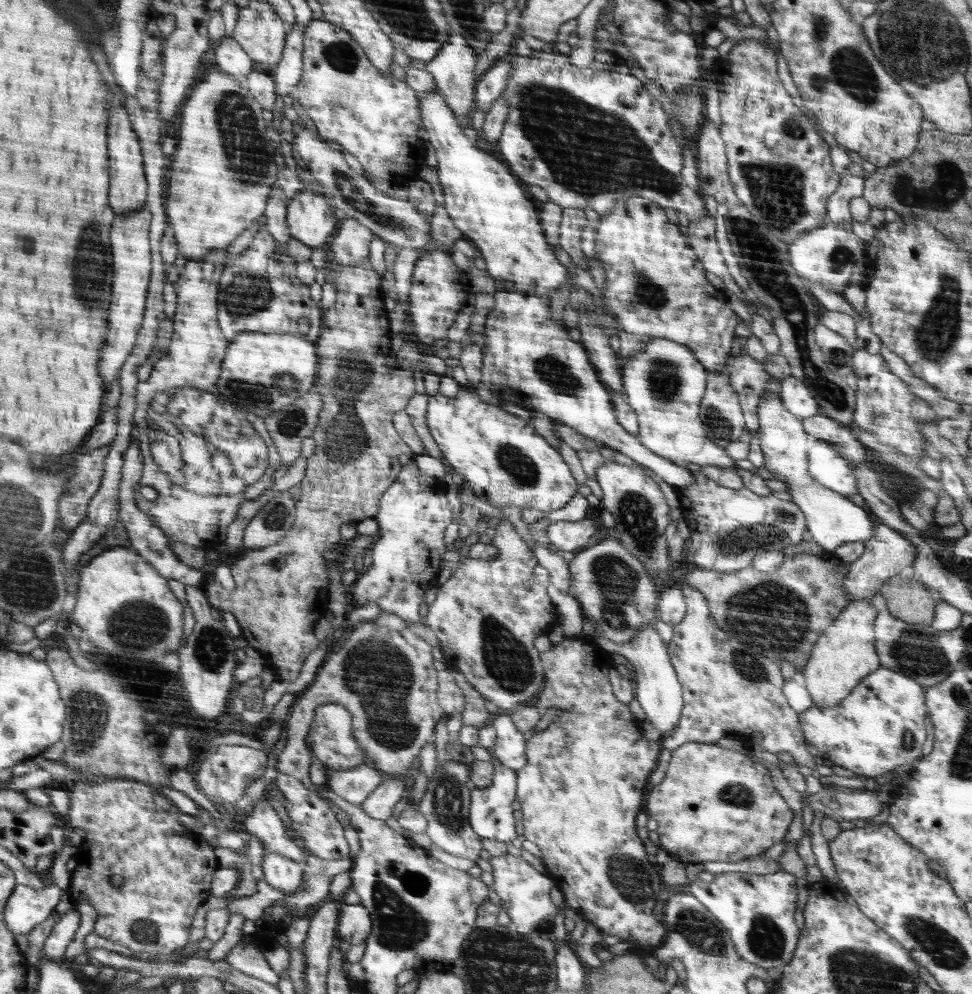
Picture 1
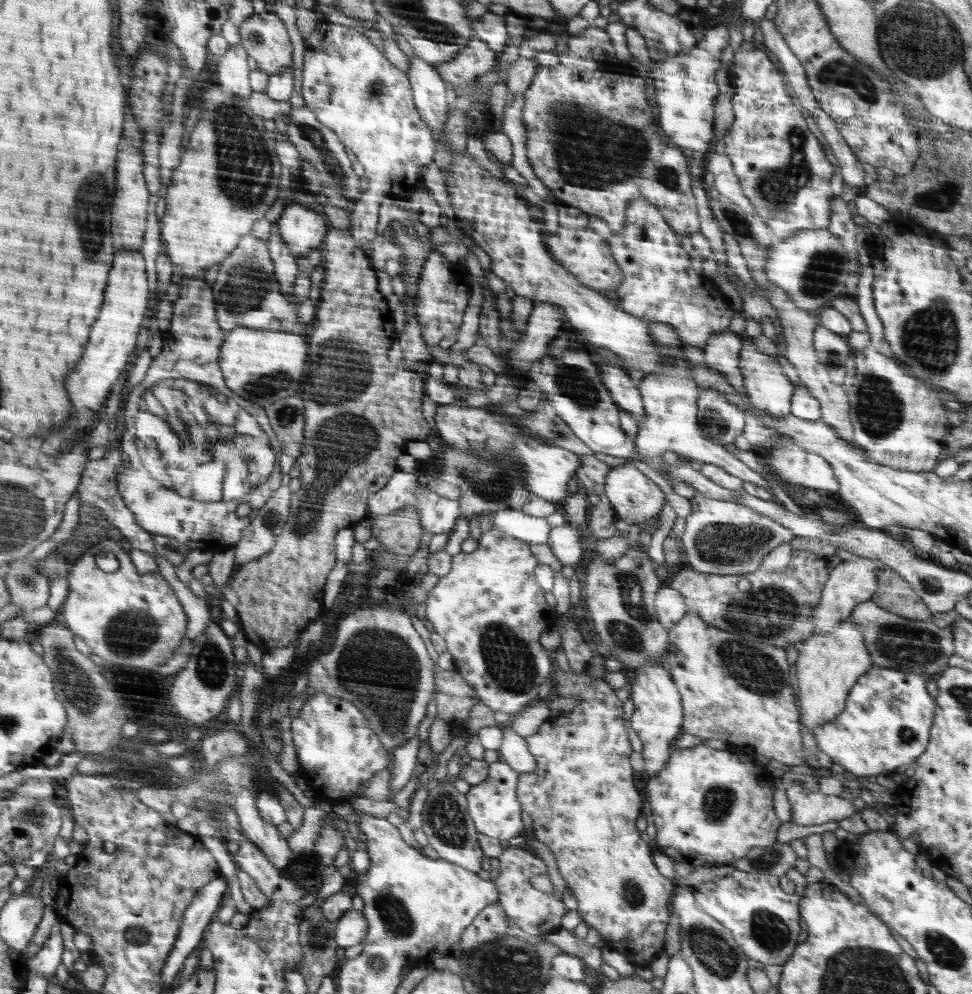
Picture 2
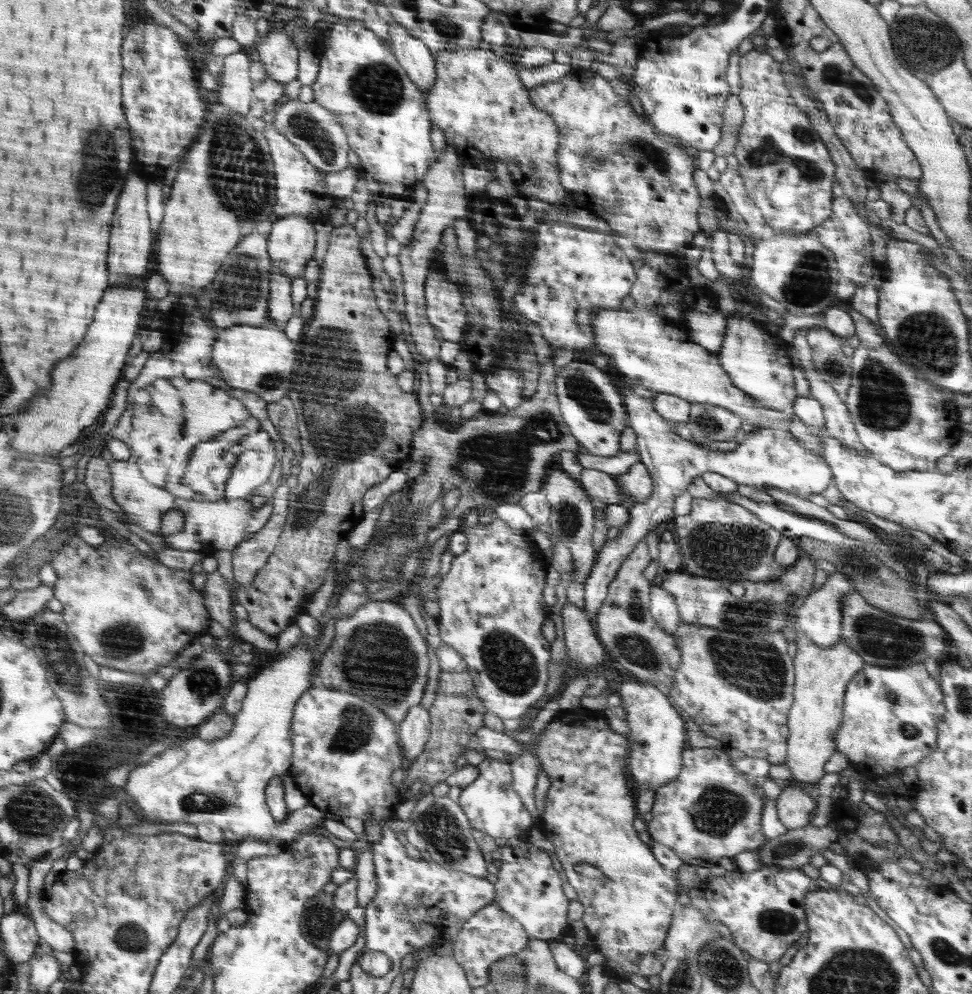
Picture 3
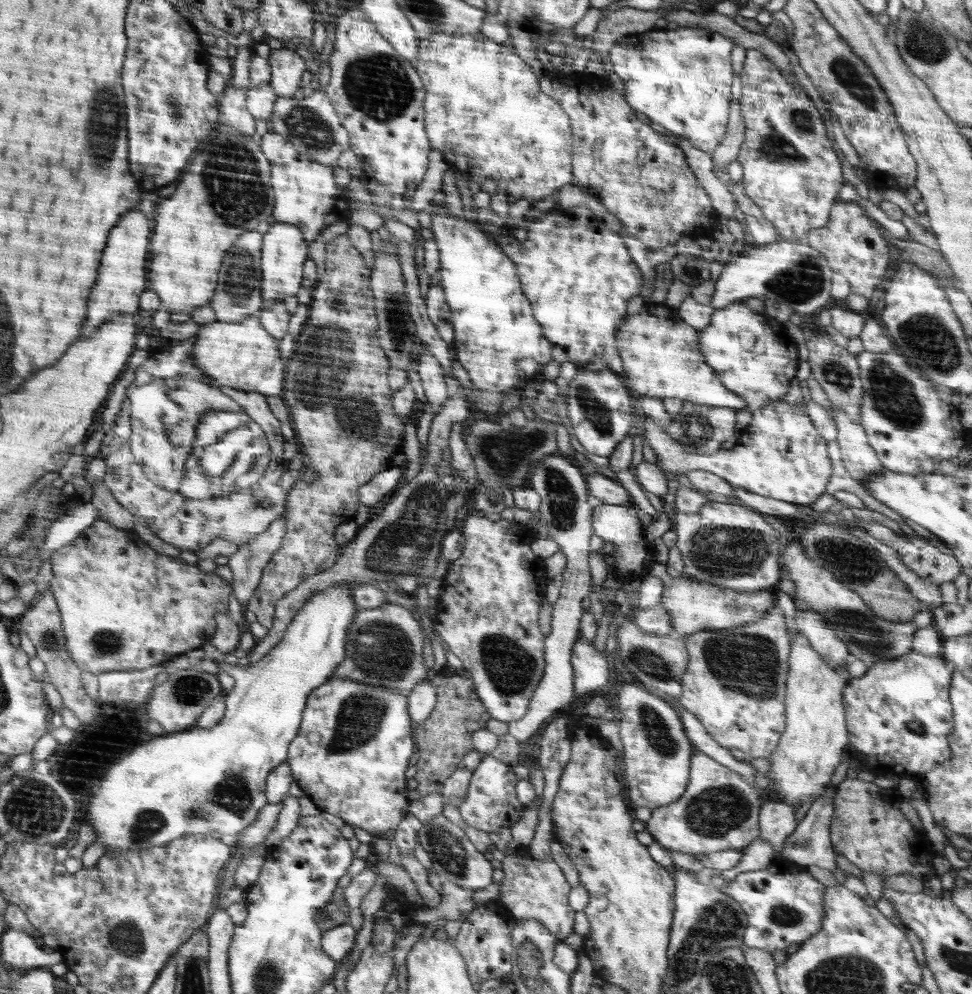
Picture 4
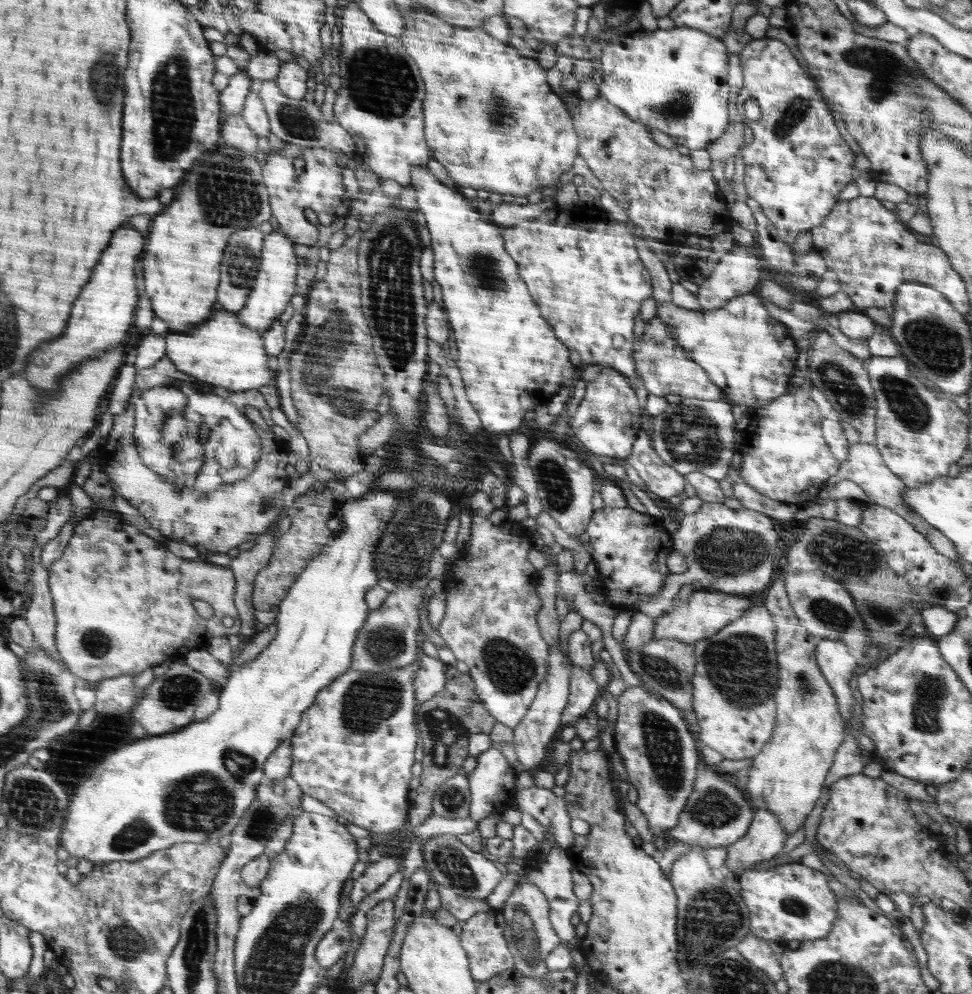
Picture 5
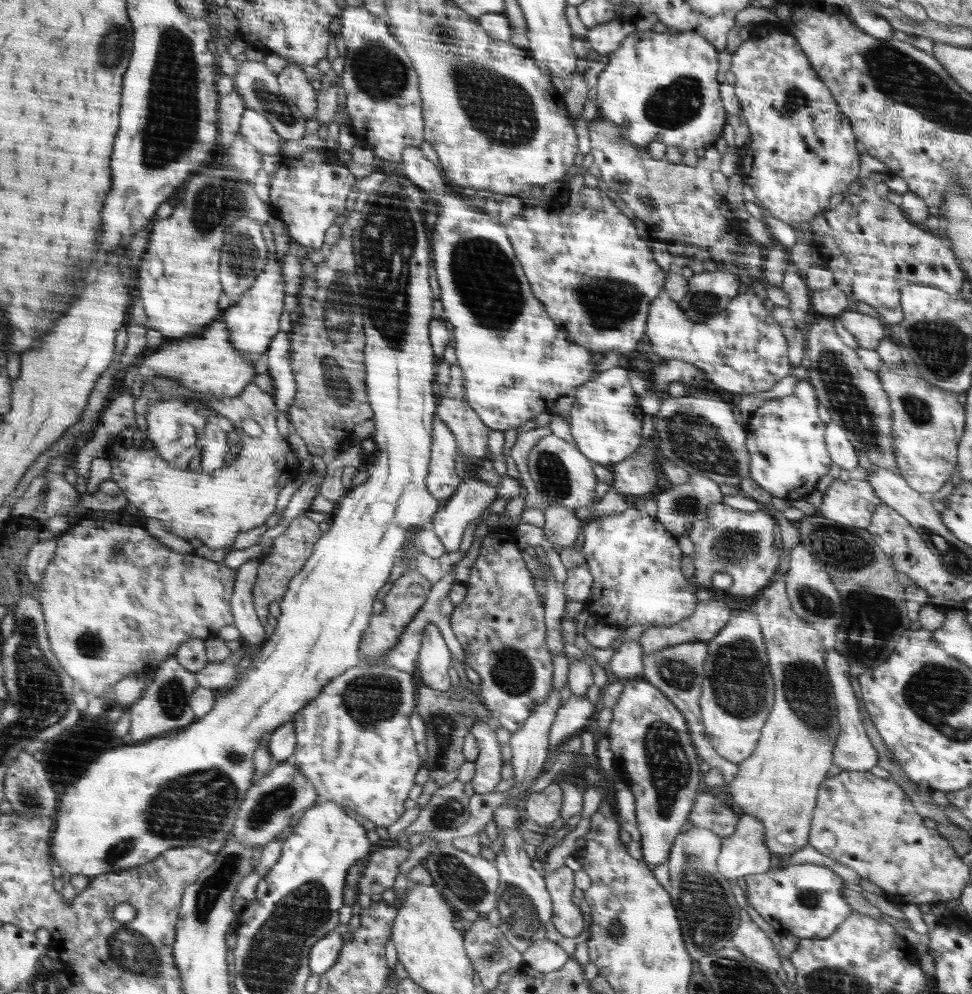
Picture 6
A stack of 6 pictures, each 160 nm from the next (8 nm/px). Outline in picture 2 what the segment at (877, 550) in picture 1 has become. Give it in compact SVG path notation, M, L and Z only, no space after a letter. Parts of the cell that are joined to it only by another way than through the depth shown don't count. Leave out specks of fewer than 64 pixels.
M853 556L848 561L840 562L831 569L828 580L822 589L821 602L815 606L812 614L812 624L816 628L816 635L830 632L840 622L851 616L855 606L871 600L877 587L877 570L882 566L884 564L876 561L875 558Z

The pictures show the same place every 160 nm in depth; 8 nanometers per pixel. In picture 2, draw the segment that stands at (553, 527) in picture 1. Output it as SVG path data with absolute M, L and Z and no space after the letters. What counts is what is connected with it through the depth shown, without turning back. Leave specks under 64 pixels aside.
M568 523L551 528L547 543L563 566L576 568L582 560L581 536L576 528Z

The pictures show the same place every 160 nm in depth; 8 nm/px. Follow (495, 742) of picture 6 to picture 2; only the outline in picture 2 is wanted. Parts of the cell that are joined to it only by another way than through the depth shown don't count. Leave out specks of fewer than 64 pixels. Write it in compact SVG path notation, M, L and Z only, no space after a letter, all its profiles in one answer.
M502 760L489 764L487 777L478 784L471 785L467 792L467 806L471 819L474 820L475 830L479 836L490 836L499 841L519 836L518 832L526 824L520 820L520 802L518 799L518 780L520 772Z

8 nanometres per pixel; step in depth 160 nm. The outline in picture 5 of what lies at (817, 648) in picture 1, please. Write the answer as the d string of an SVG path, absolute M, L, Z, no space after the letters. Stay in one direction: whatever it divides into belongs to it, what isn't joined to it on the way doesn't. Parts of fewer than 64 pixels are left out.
M784 566L782 570L782 573L776 573L771 585L766 589L764 600L764 607L769 610L772 622L776 626L775 643L779 668L777 674L779 687L778 692L776 692L777 715L771 737L768 742L764 743L760 754L752 758L753 763L748 768L749 781L743 790L754 809L769 810L772 814L776 814L782 832L792 836L800 827L804 826L816 800L820 798L834 755L843 743L845 726L835 694L821 673L821 668L815 659L815 648L822 638L808 632L795 616L785 589Z

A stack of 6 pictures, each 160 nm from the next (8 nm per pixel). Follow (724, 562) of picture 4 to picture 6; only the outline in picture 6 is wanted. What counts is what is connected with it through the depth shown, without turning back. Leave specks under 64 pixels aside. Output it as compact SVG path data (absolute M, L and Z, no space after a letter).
M724 503L710 506L708 512L698 521L695 521L690 532L686 534L695 548L691 554L695 571L693 577L688 578L691 584L713 590L712 576L716 572L726 572L732 577L732 585L728 589L730 594L738 596L758 595L770 584L781 563L782 550L774 544L774 528L776 528L775 518L765 509L760 508L756 512L744 512Z

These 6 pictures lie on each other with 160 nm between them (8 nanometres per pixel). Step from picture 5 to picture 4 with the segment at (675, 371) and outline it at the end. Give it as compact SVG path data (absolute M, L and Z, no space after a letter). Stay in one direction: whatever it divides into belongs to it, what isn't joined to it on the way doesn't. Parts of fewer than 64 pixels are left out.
M646 303L639 314L626 317L622 328L619 330L617 342L619 342L620 355L623 358L625 372L628 374L629 386L639 395L658 399L678 398L679 400L691 401L695 404L725 407L734 410L742 410L747 403L736 394L723 386L722 380L703 356L698 347L698 334L695 327L684 322L677 310L671 309L665 304Z

